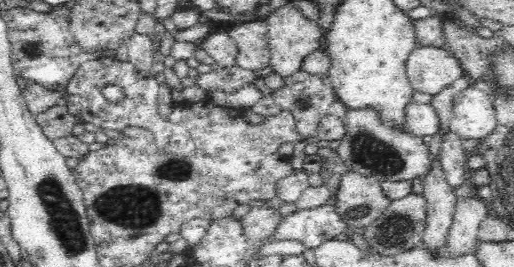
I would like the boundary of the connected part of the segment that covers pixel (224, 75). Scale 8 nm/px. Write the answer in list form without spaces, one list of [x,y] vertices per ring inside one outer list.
[[[234,65],[226,68],[215,67],[209,74],[201,74],[195,84],[207,91],[224,90],[226,93],[234,93],[241,86],[251,85],[259,78],[262,78],[260,72],[244,70]]]

